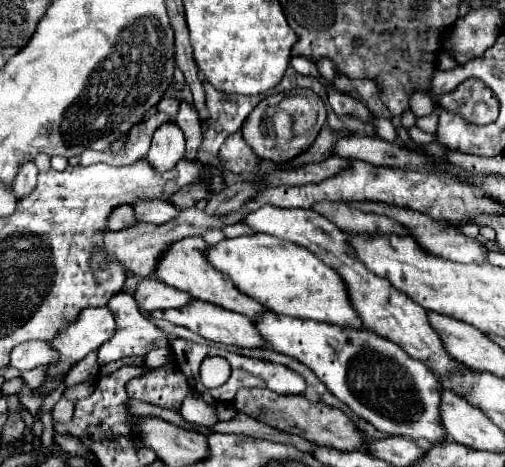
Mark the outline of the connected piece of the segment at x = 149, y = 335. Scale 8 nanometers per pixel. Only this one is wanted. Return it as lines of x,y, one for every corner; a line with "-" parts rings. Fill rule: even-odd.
121,291
115,297
111,297
107,307
111,307
115,317
117,317
117,333
105,345
99,347
99,353
97,353
99,365
107,365
107,363
117,361
117,359
127,357
127,355
145,355
157,347
169,347
169,337
153,321
149,321
147,317
141,315
141,311
139,311
139,307
133,301
133,295
129,291

